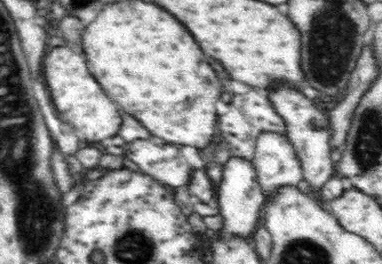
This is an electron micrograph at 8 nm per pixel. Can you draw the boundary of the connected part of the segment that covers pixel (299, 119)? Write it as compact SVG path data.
M275 88L275 90L267 92L266 94L270 96L271 104L274 105L274 108L278 111L279 116L282 116L283 120L285 121L286 136L291 141L291 144L293 144L293 146L295 147L297 158L300 160L301 168L303 169L303 178L305 178L305 180L307 180L309 184L313 184L313 196L317 196L317 198L321 200L321 196L319 196L319 191L320 191L319 186L323 186L323 184L325 184L334 175L334 163L335 162L331 160L331 149L332 148L330 147L330 120L328 119L328 116L325 116L325 114L323 114L321 110L317 110L313 101L305 97L305 95L303 95L301 90L295 90L295 88Z

